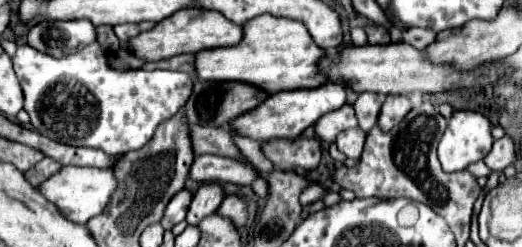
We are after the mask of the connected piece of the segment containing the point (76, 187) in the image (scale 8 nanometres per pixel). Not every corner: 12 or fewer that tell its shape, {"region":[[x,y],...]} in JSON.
{"region":[[62,167],[36,187],[72,223],[102,213],[110,169]]}

